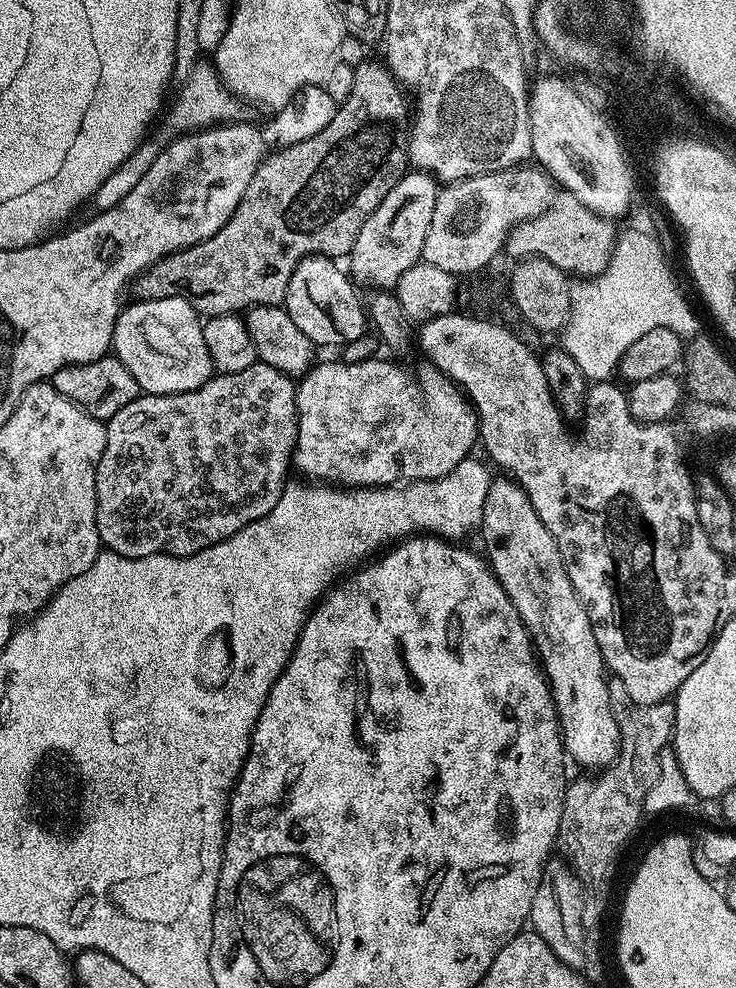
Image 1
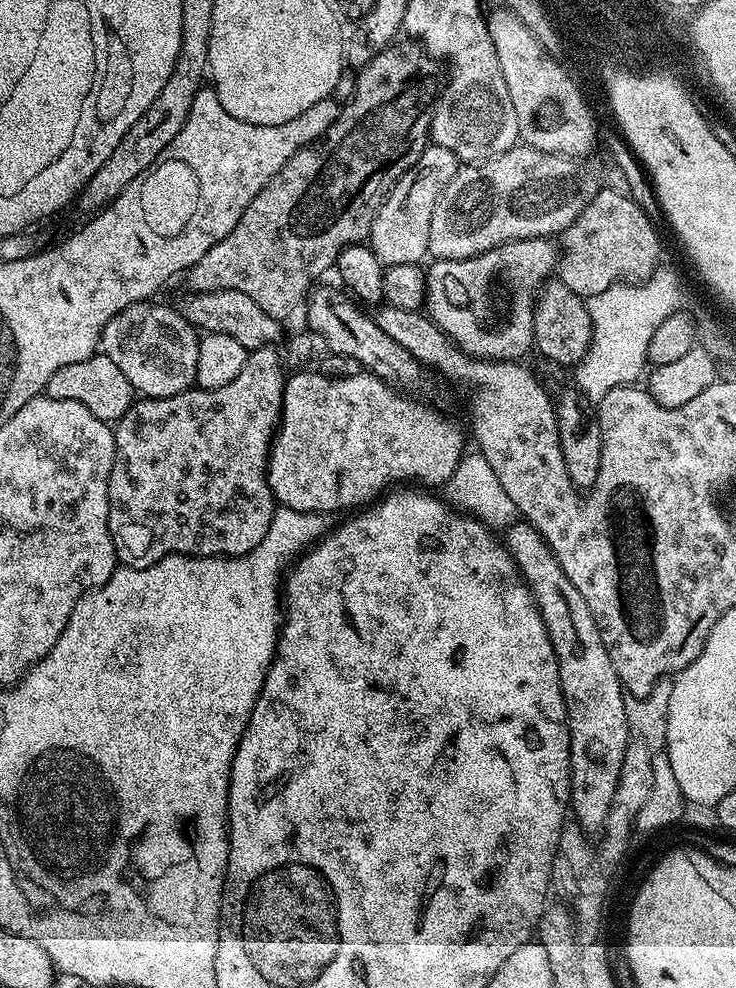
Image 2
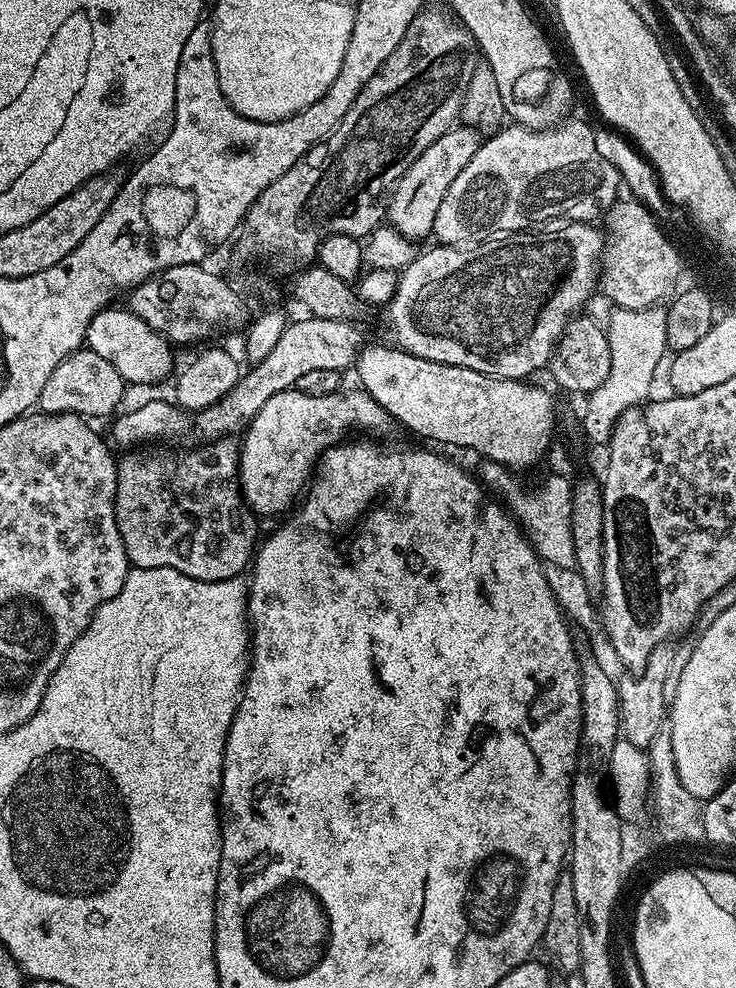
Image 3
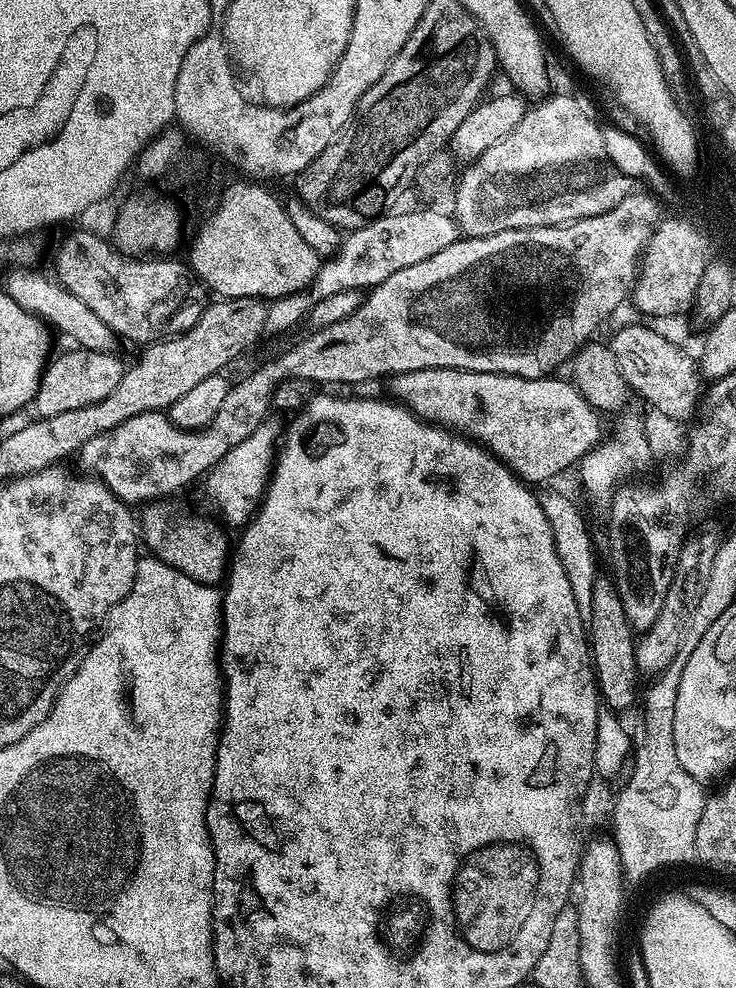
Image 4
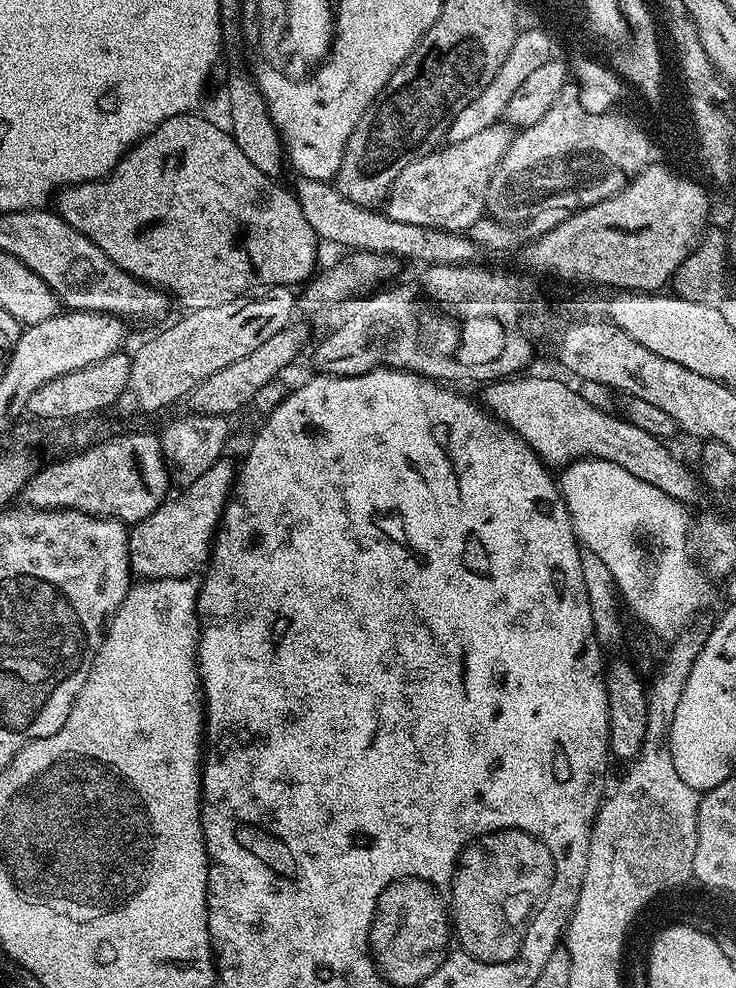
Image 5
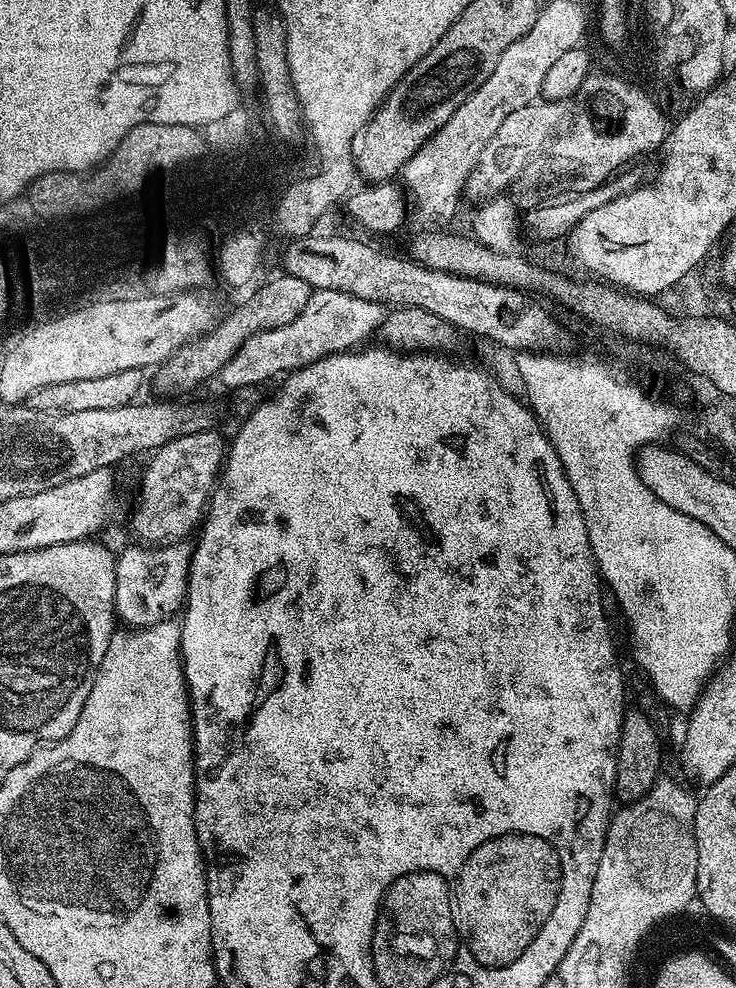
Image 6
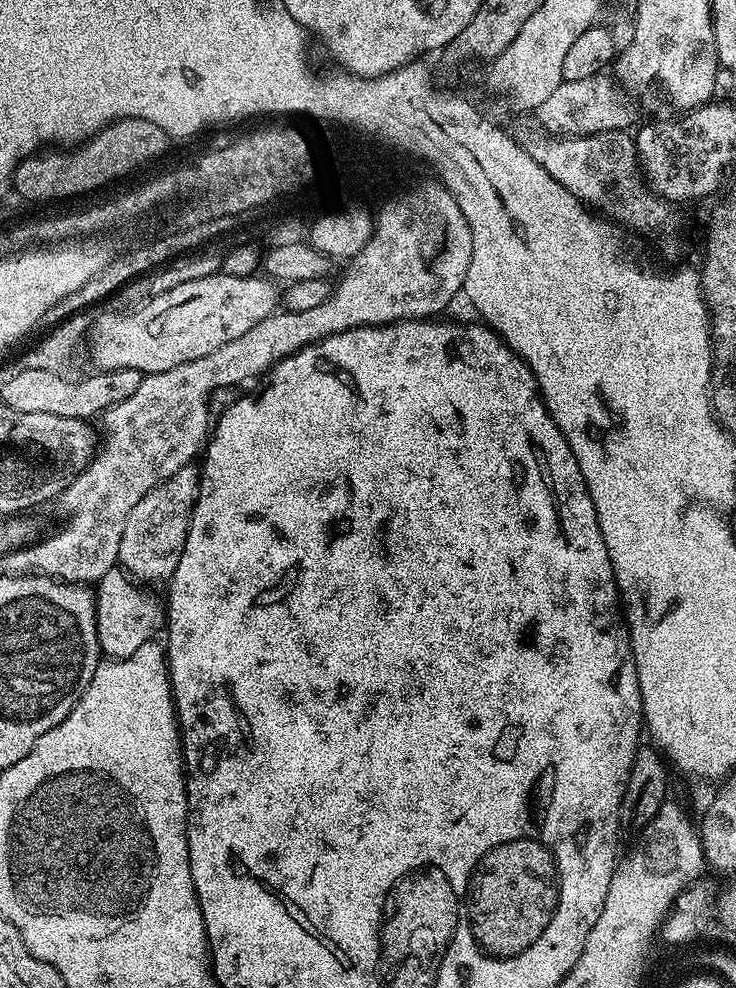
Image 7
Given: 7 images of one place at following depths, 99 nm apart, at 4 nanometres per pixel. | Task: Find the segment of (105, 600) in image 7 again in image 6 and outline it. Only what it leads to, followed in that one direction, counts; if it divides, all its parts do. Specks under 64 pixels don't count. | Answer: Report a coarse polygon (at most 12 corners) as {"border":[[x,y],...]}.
{"border":[[132,542],[116,556],[116,614],[128,626],[175,617],[189,545]]}

